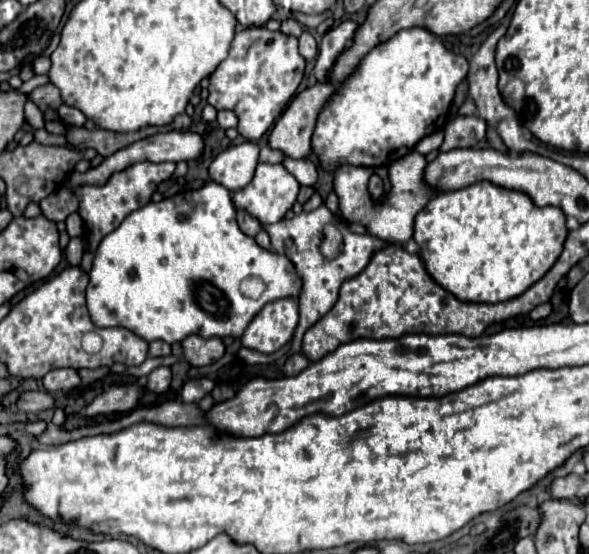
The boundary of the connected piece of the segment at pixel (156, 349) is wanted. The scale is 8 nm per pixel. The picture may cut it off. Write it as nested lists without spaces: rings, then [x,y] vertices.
[[[155,340],[149,344],[149,356],[169,356],[171,354],[171,346],[167,342]]]

